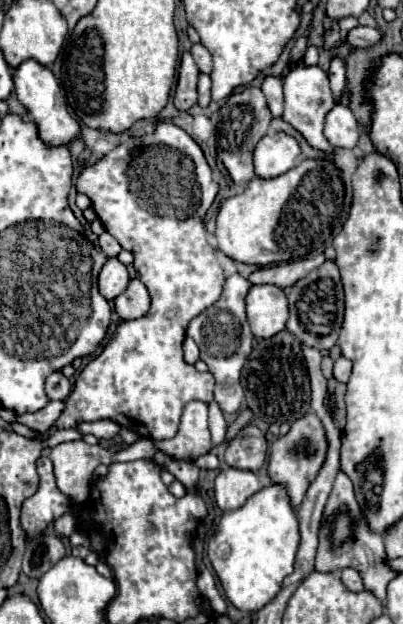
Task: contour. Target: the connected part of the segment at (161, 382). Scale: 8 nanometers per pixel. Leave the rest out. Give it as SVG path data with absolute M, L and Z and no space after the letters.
M159 122L153 134L129 138L127 142L105 154L97 164L87 166L79 174L75 188L77 192L91 198L95 214L103 222L105 230L113 234L125 250L135 254L133 266L139 280L149 290L151 310L143 318L119 324L115 334L105 344L103 352L81 370L73 392L65 400L65 410L55 422L55 428L63 430L73 428L81 422L113 420L143 438L169 440L179 430L185 404L193 400L205 404L213 402L215 378L211 372L197 372L193 364L185 362L183 340L191 318L199 316L205 308L217 302L225 282L223 268L217 262L215 248L209 244L201 220L201 216L217 196L217 182L213 180L211 168L197 142L179 126L171 122Z

